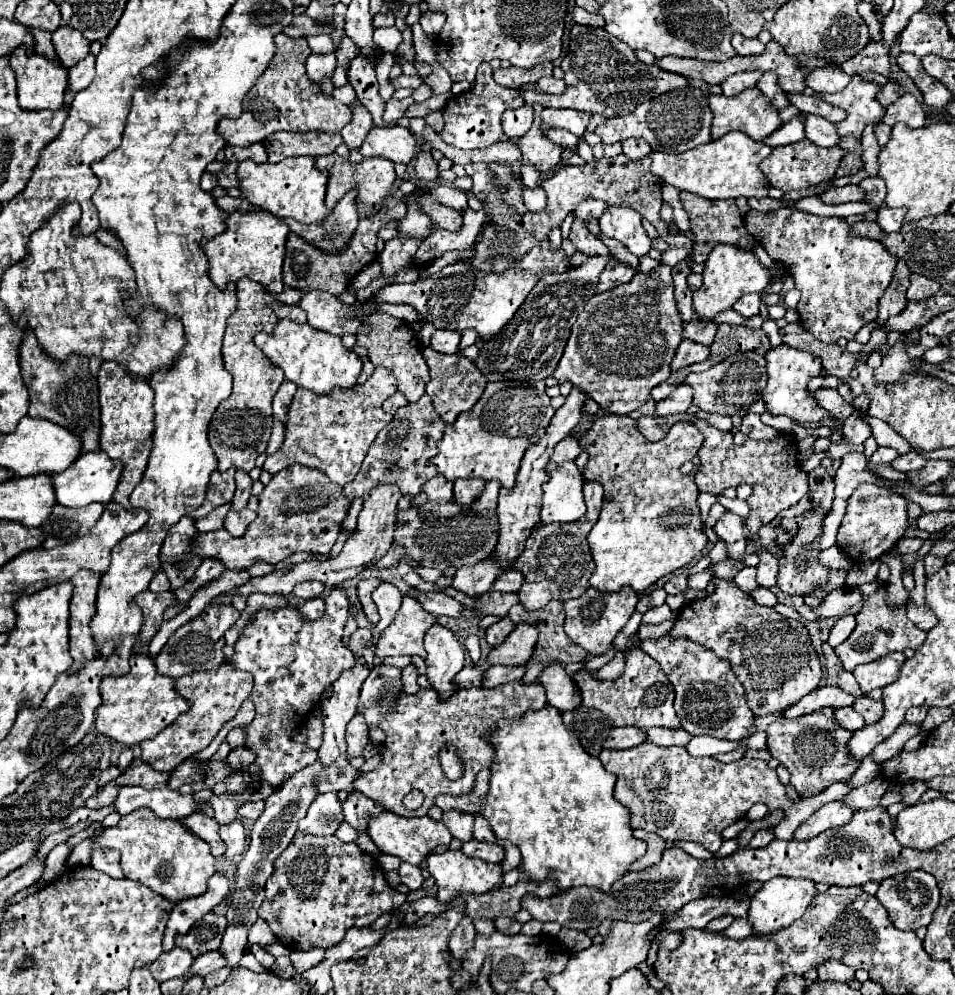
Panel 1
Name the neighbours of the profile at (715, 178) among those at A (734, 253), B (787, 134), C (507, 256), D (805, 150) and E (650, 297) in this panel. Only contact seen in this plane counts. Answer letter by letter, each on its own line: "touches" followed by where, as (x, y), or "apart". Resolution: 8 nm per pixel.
A: apart
B: touches (767, 145)
C: touches (654, 173)
D: touches (762, 170)
E: apart

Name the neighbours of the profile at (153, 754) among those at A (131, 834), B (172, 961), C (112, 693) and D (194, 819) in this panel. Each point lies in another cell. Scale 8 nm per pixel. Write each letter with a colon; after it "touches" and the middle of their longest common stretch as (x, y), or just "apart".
A: apart
B: apart
C: touches (173, 721)
D: apart

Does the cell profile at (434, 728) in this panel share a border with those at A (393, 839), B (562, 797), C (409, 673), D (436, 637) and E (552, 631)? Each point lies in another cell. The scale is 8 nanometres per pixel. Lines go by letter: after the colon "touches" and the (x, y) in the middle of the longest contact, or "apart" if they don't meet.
A: touches (403, 815)
B: touches (502, 720)
C: touches (411, 693)
D: touches (439, 693)
E: touches (528, 683)

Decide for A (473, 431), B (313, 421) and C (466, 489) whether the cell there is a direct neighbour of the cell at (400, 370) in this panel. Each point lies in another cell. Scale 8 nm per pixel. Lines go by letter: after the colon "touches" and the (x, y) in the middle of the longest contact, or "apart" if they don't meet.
A: apart
B: touches (391, 372)
C: apart

